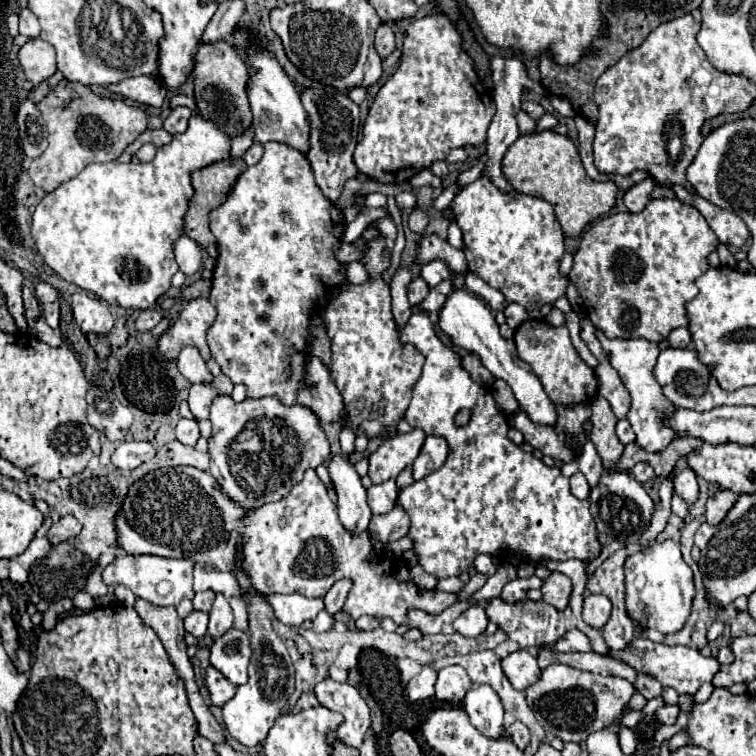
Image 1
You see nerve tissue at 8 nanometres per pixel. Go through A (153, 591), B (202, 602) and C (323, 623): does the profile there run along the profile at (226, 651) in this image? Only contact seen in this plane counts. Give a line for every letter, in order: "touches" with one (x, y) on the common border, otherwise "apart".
A: apart
B: apart
C: apart

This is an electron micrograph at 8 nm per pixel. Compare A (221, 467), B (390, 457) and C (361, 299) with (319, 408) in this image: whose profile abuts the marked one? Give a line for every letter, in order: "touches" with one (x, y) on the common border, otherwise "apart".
A: touches (310, 410)
B: apart
C: touches (339, 393)

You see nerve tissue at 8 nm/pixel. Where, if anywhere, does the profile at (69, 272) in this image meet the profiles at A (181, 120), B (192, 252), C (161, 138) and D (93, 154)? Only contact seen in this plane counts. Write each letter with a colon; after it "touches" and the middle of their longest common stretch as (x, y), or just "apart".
A: touches (186, 128)
B: touches (173, 253)
C: touches (166, 143)
D: touches (80, 172)

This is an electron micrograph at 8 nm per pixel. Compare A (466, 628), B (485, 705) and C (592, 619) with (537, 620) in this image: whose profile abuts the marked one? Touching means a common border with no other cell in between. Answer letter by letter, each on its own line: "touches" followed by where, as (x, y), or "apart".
A: touches (486, 613)
B: apart
C: apart

